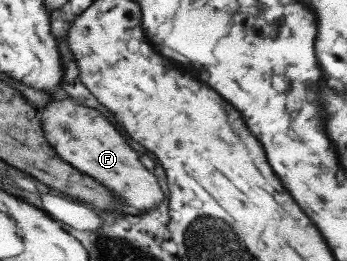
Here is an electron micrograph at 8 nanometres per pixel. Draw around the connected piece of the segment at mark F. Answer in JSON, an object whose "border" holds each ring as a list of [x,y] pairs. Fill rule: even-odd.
{"border":[[[68,96],[52,99],[38,110],[44,133],[60,157],[110,188],[120,199],[121,207],[125,207],[120,211],[150,212],[164,201],[158,177],[143,164],[141,154],[128,143],[118,127],[98,109],[86,107]]]}

